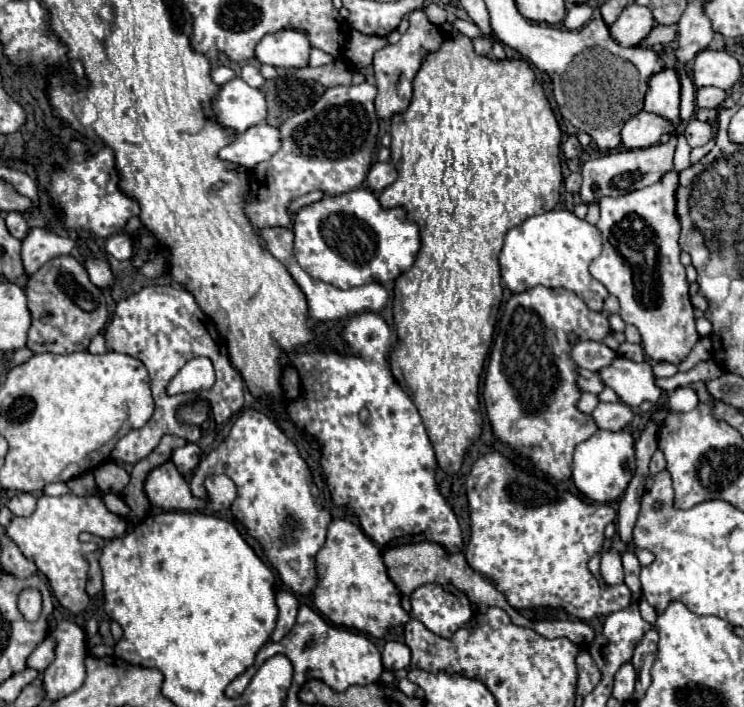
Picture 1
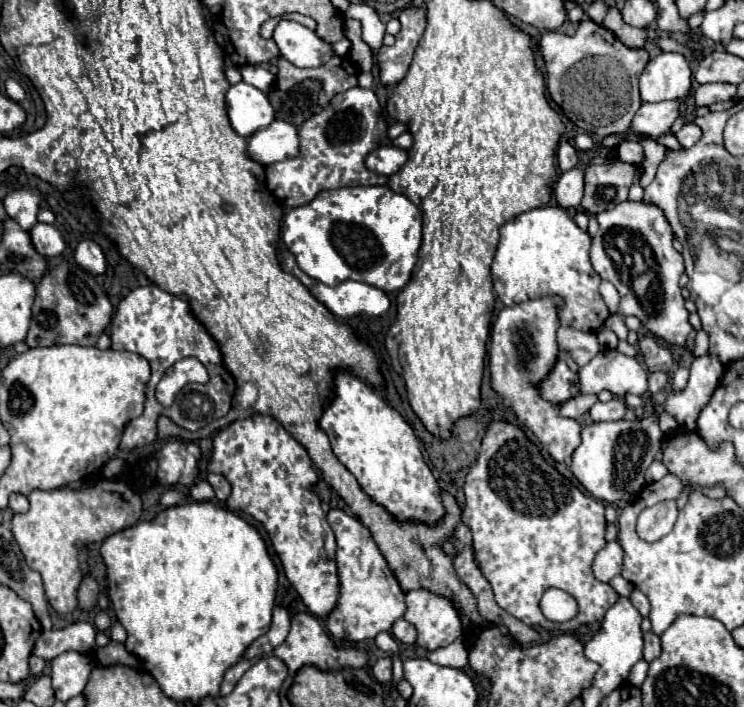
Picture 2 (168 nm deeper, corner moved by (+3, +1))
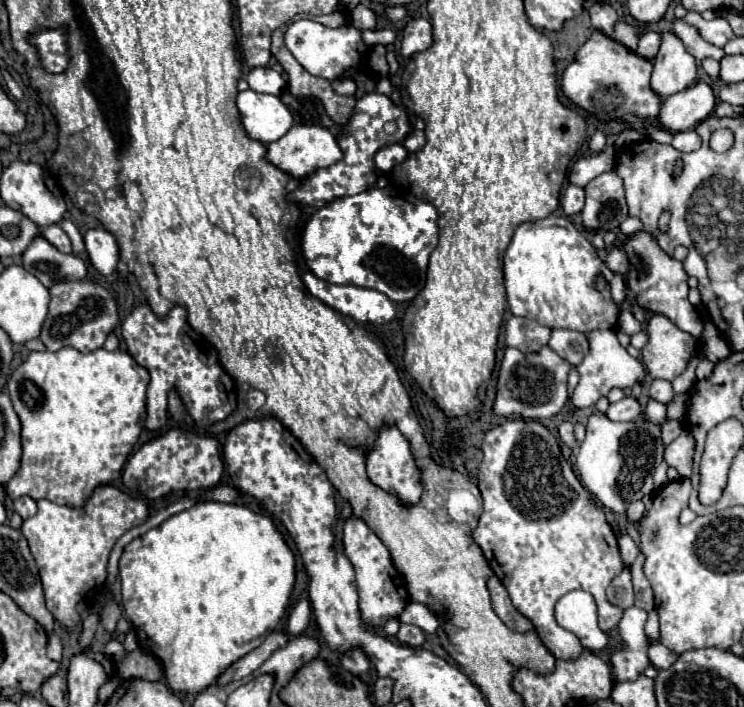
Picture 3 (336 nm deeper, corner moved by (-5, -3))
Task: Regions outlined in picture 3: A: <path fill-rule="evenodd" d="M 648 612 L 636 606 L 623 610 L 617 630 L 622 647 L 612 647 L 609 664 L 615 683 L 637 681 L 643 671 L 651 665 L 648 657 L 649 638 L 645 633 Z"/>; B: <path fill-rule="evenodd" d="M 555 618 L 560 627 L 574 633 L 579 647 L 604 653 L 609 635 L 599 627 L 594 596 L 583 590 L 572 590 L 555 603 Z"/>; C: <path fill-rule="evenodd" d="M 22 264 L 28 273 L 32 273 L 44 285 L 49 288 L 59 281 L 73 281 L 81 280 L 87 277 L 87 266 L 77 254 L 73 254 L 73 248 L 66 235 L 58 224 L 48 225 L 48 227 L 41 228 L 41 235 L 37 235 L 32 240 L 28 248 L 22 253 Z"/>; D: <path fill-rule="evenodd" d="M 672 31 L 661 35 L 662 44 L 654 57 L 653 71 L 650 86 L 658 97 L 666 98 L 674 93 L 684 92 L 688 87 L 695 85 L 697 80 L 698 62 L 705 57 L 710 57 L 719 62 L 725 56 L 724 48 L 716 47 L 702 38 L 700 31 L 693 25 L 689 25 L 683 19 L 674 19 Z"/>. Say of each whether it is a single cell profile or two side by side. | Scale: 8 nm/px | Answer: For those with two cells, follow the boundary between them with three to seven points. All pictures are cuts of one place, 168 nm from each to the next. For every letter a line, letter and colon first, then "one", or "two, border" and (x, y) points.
A: one
B: one
C: two, border (40, 235), (62, 252), (72, 254)
D: two, border (671, 32), (677, 36), (697, 62)

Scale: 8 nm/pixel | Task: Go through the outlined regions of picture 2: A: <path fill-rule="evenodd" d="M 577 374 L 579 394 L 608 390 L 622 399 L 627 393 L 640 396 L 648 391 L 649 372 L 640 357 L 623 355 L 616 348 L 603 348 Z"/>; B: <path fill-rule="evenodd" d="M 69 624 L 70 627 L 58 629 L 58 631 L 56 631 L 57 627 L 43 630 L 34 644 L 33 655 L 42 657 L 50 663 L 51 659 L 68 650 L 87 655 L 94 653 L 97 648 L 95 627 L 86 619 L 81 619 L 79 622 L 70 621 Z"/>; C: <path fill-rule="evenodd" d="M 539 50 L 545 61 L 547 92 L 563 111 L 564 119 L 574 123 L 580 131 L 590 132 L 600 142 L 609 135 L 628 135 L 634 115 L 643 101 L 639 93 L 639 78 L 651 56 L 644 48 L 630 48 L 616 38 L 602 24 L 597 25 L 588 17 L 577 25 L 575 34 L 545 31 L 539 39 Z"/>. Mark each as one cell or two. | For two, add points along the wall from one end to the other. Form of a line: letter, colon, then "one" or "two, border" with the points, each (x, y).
A: one
B: one
C: one

